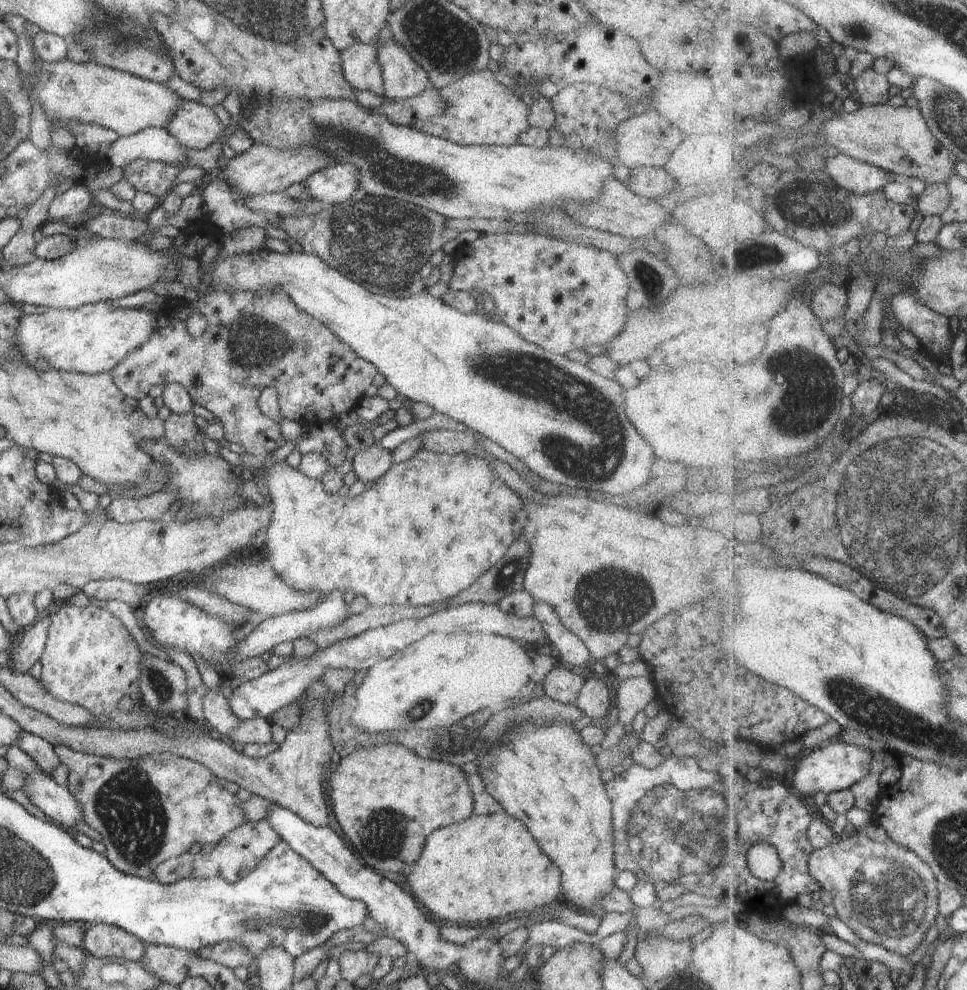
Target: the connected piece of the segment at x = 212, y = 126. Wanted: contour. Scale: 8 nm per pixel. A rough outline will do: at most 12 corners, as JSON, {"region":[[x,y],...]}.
{"region":[[182,99],[166,131],[204,150],[222,124],[211,108]]}

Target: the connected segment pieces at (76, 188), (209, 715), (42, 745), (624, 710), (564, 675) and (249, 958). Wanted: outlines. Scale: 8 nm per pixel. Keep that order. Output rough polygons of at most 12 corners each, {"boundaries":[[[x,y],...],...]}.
{"boundaries":[[[82,185],[55,196],[49,220],[75,218],[94,204]],[[212,688],[204,696],[204,718],[224,740],[242,722]],[[22,730],[14,745],[51,776],[60,764],[53,746]],[[620,680],[618,720],[630,726],[656,695],[652,680]],[[559,665],[546,674],[548,698],[575,705],[586,680]],[[236,942],[197,954],[224,968],[248,968],[256,958]]]}

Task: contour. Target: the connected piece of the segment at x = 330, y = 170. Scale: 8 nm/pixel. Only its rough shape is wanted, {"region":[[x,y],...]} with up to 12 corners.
{"region":[[332,164],[308,176],[307,196],[347,201],[359,188],[352,164]]}

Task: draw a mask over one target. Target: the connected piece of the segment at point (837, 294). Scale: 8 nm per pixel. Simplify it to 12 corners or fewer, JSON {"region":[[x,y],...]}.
{"region":[[830,282],[812,295],[823,323],[846,316],[848,291]]}

